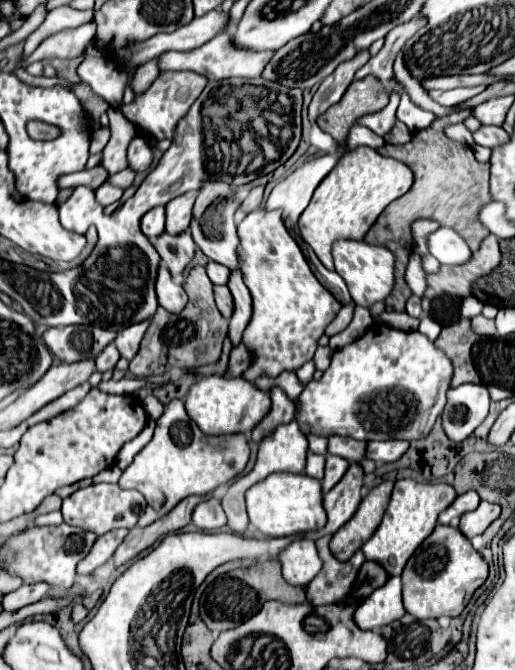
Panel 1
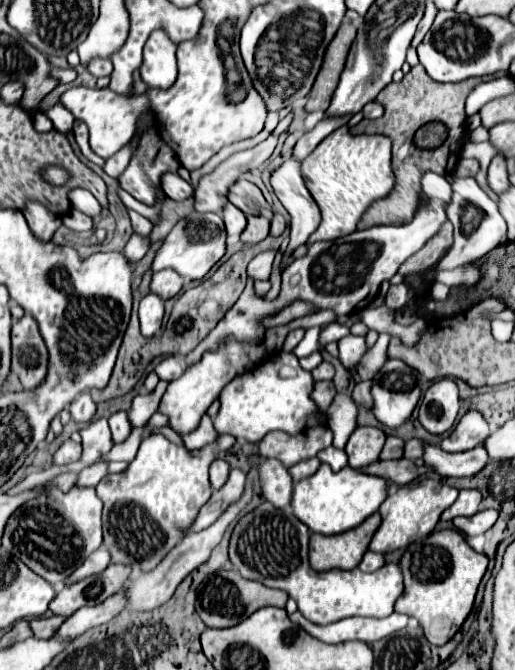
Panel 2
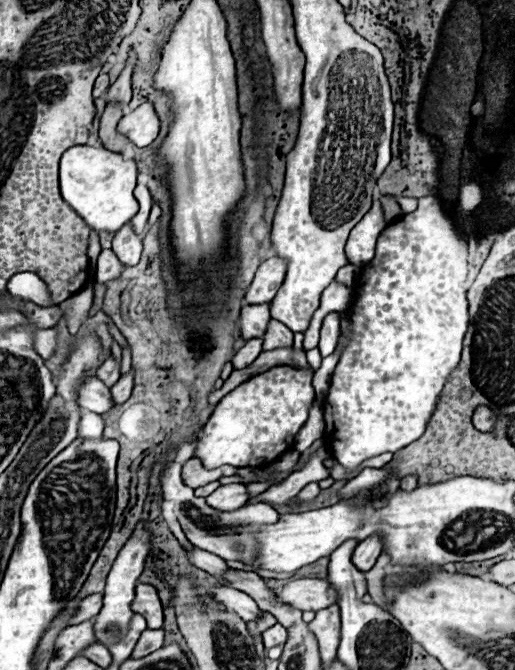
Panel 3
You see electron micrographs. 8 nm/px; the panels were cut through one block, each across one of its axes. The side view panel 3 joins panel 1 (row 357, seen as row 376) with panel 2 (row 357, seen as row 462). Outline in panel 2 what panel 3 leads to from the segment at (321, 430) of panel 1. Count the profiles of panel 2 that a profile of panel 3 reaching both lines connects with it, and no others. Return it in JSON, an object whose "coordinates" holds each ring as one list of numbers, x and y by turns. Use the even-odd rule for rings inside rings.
{"coordinates":[[348,334,348,336,338,340,338,350,340,350,340,362,346,368,352,368,358,364,358,360,366,354,368,348,366,348,366,342,362,336]]}

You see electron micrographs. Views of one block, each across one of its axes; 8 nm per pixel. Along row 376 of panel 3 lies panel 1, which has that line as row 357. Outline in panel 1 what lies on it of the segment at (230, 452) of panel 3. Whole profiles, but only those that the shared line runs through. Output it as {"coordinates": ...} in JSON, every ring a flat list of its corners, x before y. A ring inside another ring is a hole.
{"coordinates":[[254,210,238,224,238,260,244,284,252,294,252,318,242,342,252,350,252,364,242,378,254,382,260,376,274,378,284,370,298,370,310,362,318,338,334,320,342,304,312,274,300,246,288,234,280,210]]}

